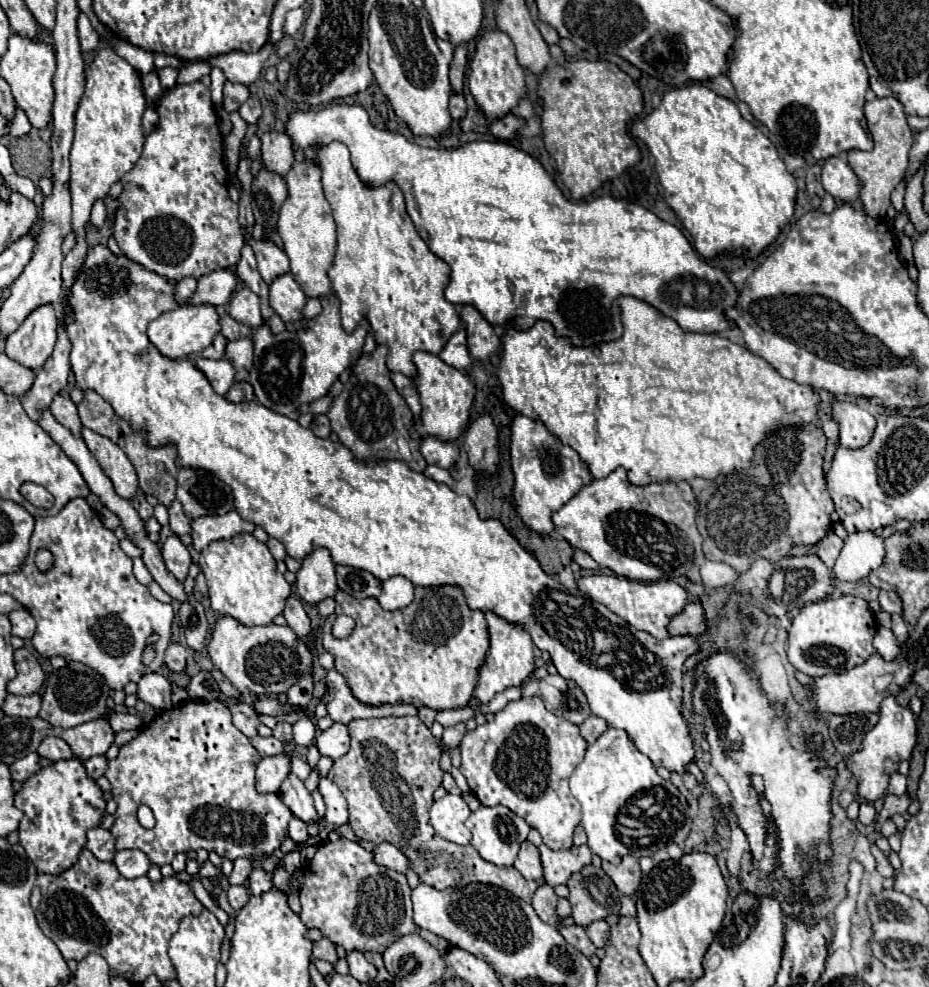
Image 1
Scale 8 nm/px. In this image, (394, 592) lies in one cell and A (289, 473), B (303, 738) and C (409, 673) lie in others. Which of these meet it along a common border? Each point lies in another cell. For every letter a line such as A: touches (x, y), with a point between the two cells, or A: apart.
A: touches (403, 577)
B: apart
C: touches (396, 609)

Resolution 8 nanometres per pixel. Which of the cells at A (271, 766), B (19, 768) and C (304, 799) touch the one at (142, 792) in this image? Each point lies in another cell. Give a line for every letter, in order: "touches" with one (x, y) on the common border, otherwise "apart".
A: touches (254, 782)
B: apart
C: touches (285, 804)

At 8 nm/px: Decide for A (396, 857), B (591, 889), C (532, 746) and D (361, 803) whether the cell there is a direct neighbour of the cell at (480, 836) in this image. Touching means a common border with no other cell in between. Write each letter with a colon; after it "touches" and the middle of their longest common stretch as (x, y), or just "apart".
A: apart
B: apart
C: touches (511, 811)
D: touches (488, 861)

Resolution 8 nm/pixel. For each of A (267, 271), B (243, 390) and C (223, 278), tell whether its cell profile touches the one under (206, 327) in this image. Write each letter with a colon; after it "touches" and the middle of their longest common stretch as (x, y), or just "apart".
A: apart
B: apart
C: touches (202, 303)

